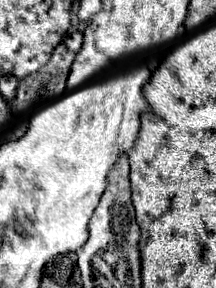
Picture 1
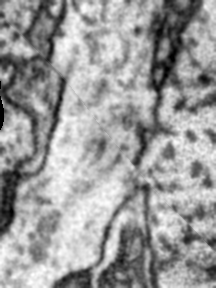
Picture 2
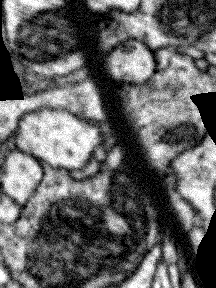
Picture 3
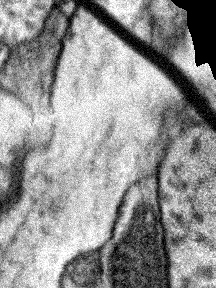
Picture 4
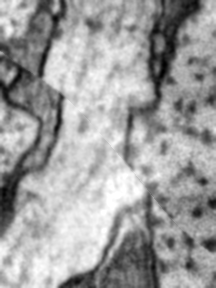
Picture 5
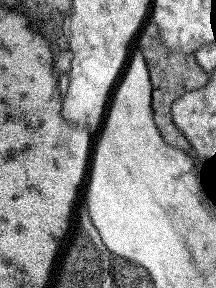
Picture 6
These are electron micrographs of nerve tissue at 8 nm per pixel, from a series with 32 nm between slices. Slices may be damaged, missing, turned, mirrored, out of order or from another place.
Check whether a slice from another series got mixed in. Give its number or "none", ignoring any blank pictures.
3

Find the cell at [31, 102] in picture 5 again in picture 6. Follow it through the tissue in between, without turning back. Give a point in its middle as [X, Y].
[173, 76]

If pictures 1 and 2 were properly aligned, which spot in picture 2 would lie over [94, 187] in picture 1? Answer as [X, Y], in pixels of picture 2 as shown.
[107, 208]

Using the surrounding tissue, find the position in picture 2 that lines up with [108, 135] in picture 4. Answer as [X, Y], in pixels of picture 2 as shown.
[97, 159]

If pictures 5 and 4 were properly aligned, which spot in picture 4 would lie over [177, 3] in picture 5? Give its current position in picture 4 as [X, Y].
[166, 31]

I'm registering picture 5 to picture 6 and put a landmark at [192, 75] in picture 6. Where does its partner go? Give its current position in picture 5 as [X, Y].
[22, 91]

